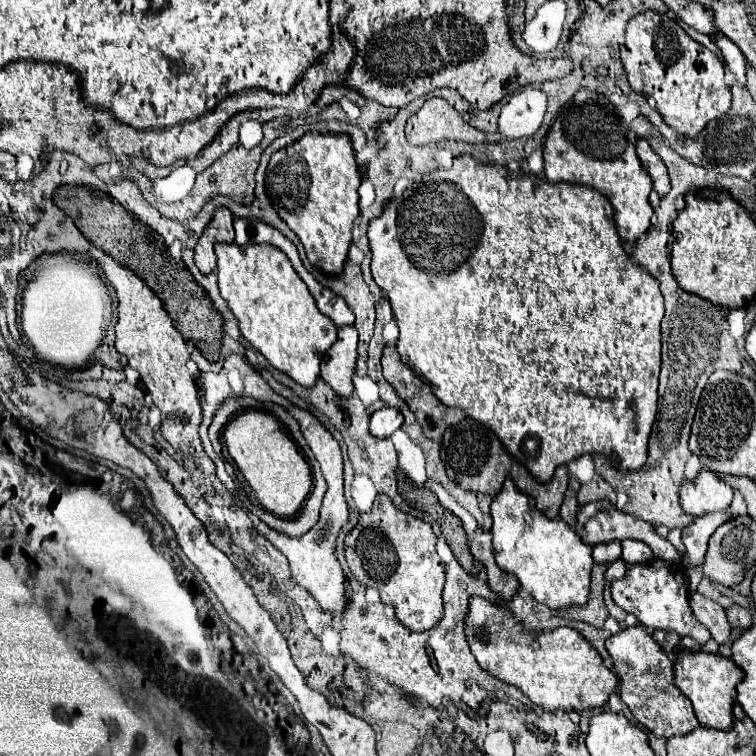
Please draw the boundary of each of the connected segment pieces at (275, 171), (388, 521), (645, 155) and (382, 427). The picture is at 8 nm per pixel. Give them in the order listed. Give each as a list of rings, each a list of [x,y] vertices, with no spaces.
[[[306,133],[296,143],[274,153],[270,163],[268,163],[266,195],[272,203],[272,207],[282,217],[282,221],[298,235],[300,243],[306,249],[306,255],[310,259],[312,267],[316,267],[328,275],[340,275],[344,269],[348,247],[352,243],[354,219],[360,213],[360,209],[358,209],[358,185],[360,185],[360,169],[356,165],[348,135]]]
[[[378,495],[370,513],[362,513],[360,527],[346,537],[346,561],[364,587],[376,587],[384,605],[396,609],[396,619],[414,633],[434,629],[444,613],[444,563],[436,553],[432,525],[398,511],[390,497]]]
[[[638,139],[636,143],[636,153],[642,161],[642,167],[648,171],[648,175],[652,177],[652,185],[654,185],[654,191],[664,197],[670,193],[670,179],[668,179],[668,171],[666,171],[666,165],[664,161],[652,151],[652,147],[648,145],[646,139]]]
[[[384,407],[376,413],[372,413],[372,417],[370,417],[370,435],[378,437],[378,439],[390,437],[402,425],[402,421],[404,421],[404,417],[398,409]]]

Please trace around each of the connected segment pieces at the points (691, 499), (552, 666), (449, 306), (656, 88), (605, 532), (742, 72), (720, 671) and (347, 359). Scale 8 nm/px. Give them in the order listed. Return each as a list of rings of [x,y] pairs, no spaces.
[[[700,471],[694,483],[684,481],[680,487],[680,505],[692,517],[726,511],[732,503],[732,497],[732,487],[722,483],[712,471]]]
[[[482,597],[470,599],[468,617],[466,617],[466,637],[468,637],[470,649],[476,657],[476,661],[482,665],[484,671],[488,671],[490,675],[494,675],[496,679],[500,679],[504,683],[518,687],[528,699],[532,699],[538,707],[542,707],[544,711],[550,711],[550,713],[554,713],[554,711],[566,711],[566,713],[578,711],[580,713],[584,709],[602,707],[620,685],[618,675],[604,667],[598,651],[594,647],[590,647],[590,643],[586,643],[578,635],[578,631],[574,631],[570,627],[558,627],[548,633],[530,633],[508,611],[496,607],[494,603],[490,603]]]
[[[470,155],[454,159],[450,169],[436,169],[412,183],[400,197],[392,199],[384,213],[370,221],[368,241],[372,251],[372,277],[388,295],[394,317],[398,319],[400,337],[396,349],[402,363],[416,375],[432,383],[432,393],[448,407],[462,409],[470,419],[490,427],[504,449],[520,461],[540,483],[548,483],[560,465],[582,455],[612,455],[614,467],[620,471],[638,471],[648,457],[648,437],[652,415],[658,403],[660,375],[660,321],[664,317],[664,299],[660,283],[640,265],[630,263],[622,249],[612,219],[612,205],[592,187],[574,183],[548,183],[530,175],[512,173],[502,165],[486,165]]]
[[[644,11],[632,17],[620,57],[632,91],[652,97],[662,119],[680,135],[694,139],[708,121],[730,109],[732,95],[724,81],[724,63],[668,15]]]
[[[598,501],[598,503],[588,503],[584,509],[580,507],[578,511],[578,523],[576,523],[576,533],[580,535],[580,539],[594,547],[598,543],[608,543],[608,541],[624,541],[624,539],[638,539],[644,541],[652,547],[656,558],[668,561],[668,563],[680,563],[680,555],[678,551],[668,543],[668,539],[663,539],[656,533],[656,527],[652,523],[634,519],[622,511],[618,511],[612,503],[606,501]]]
[[[720,31],[714,35],[712,41],[722,51],[724,59],[726,59],[726,67],[734,73],[736,81],[740,85],[744,85],[746,83],[746,57],[742,55],[742,51],[738,51],[738,47],[730,39],[726,39],[726,35],[722,35]]]
[[[680,651],[674,667],[674,683],[680,687],[680,691],[692,701],[696,717],[702,727],[706,729],[730,729],[734,723],[732,707],[736,703],[736,687],[744,679],[744,671],[728,657],[722,657],[720,653],[690,653]]]
[[[340,327],[338,341],[322,357],[320,377],[334,389],[340,397],[350,397],[354,391],[352,375],[356,373],[358,361],[358,333],[354,327]]]

